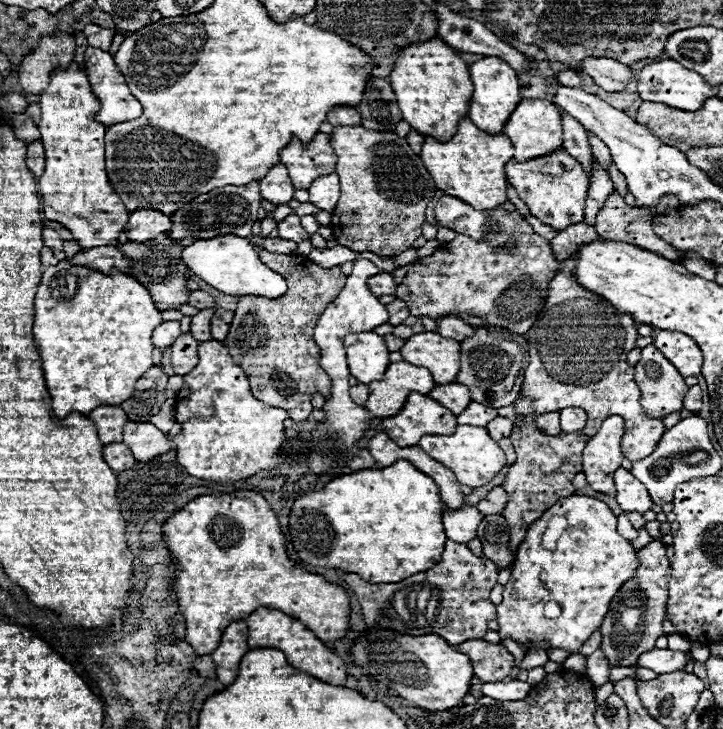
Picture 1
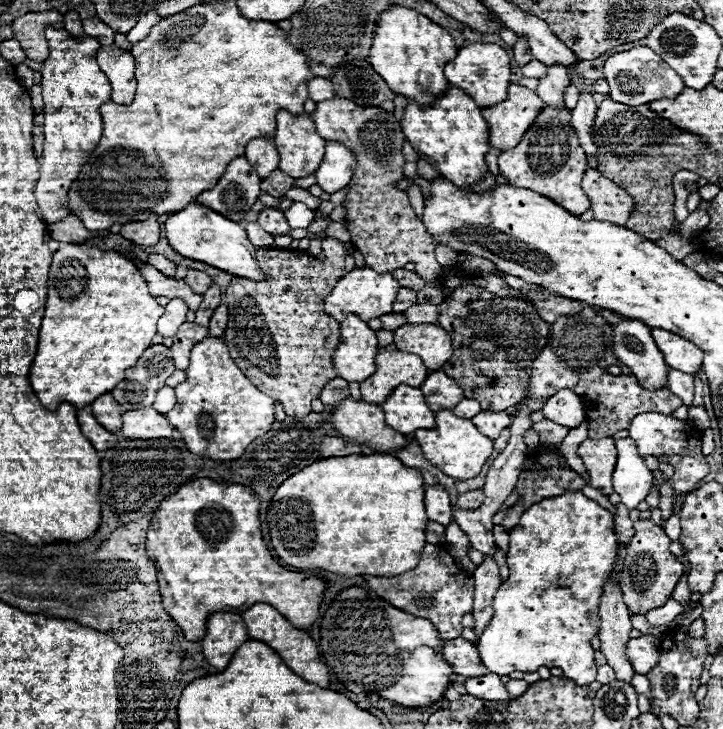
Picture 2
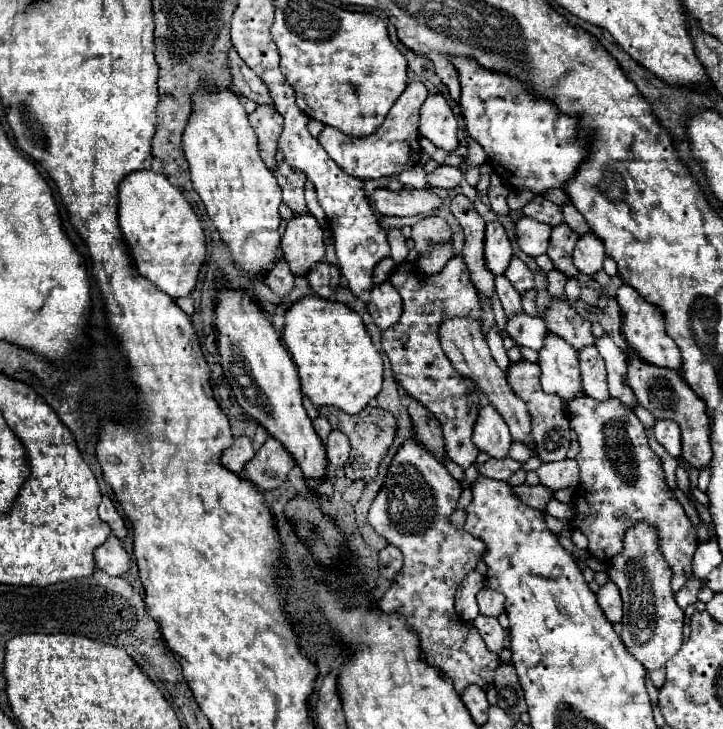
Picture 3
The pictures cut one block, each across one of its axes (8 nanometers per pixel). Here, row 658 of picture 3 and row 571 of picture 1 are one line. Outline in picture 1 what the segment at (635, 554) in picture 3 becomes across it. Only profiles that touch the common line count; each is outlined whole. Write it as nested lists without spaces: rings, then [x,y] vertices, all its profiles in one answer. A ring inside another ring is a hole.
[[[652,540],[636,556],[640,560],[640,568],[636,570],[636,576],[628,580],[612,598],[610,610],[600,626],[600,634],[602,634],[600,650],[606,654],[610,668],[636,666],[636,660],[640,658],[640,654],[650,652],[654,648],[656,638],[664,634],[662,622],[666,616],[668,578],[670,578],[668,576],[670,562],[666,558],[666,546],[658,540]]]

